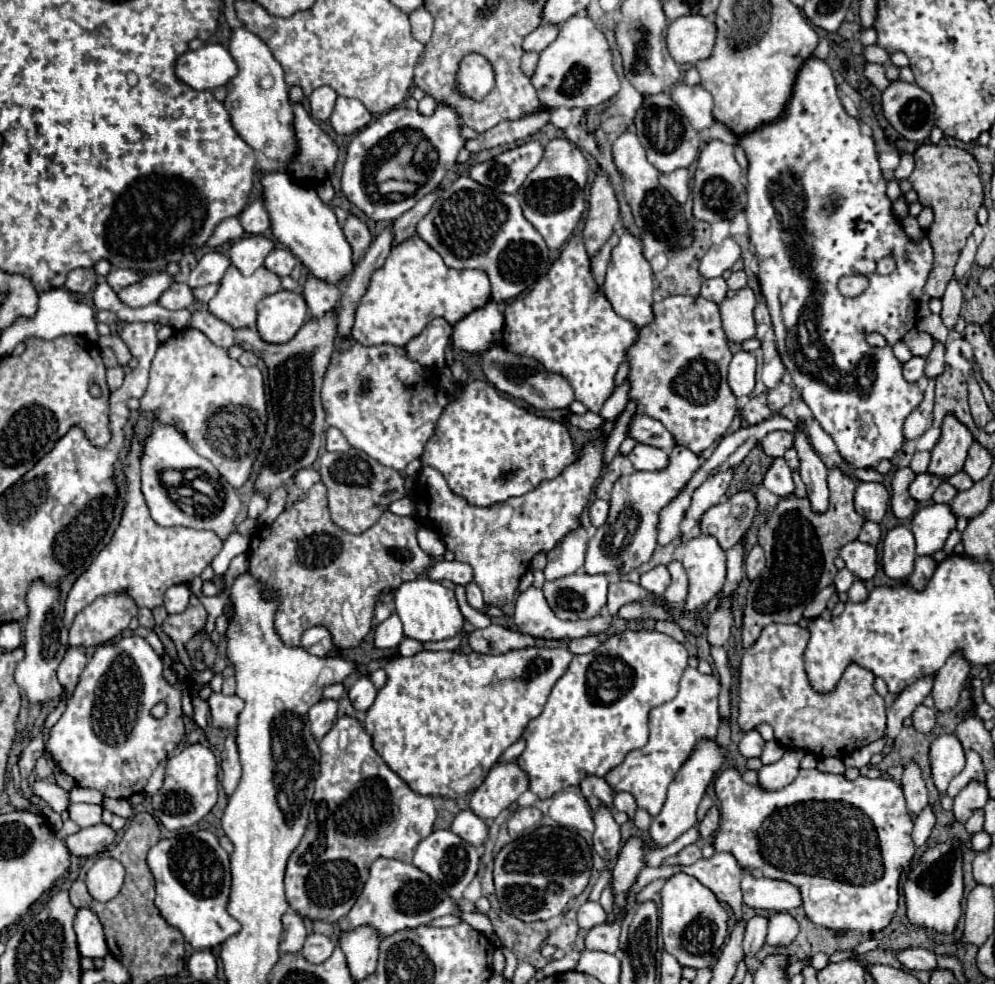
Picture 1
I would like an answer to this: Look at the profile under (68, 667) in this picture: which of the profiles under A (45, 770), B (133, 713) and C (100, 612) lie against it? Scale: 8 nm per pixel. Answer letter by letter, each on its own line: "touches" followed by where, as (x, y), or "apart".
A: apart
B: touches (80, 674)
C: touches (76, 646)

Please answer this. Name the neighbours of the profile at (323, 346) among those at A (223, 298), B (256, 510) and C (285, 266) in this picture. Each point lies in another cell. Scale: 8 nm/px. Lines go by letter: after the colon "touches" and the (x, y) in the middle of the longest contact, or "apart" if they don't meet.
A: touches (228, 323)
B: touches (262, 496)
C: apart

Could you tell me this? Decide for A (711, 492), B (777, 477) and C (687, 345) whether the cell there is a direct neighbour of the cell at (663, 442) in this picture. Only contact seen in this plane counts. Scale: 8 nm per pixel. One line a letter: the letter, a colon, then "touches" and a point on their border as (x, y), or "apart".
A: apart
B: apart
C: touches (662, 423)

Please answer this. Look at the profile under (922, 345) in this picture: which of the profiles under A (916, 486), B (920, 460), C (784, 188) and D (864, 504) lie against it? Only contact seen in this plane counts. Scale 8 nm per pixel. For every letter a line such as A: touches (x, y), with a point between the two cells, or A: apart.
A: apart
B: apart
C: touches (907, 331)
D: apart

